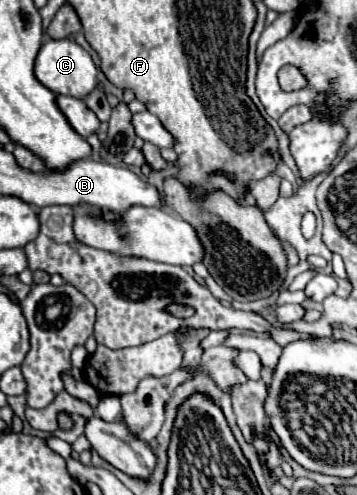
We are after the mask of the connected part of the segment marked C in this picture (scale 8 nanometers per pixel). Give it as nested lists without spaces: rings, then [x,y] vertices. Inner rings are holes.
[[[47,40],[39,56],[35,60],[35,76],[41,84],[45,84],[55,94],[85,98],[97,88],[97,68],[93,64],[93,58],[73,40]]]

